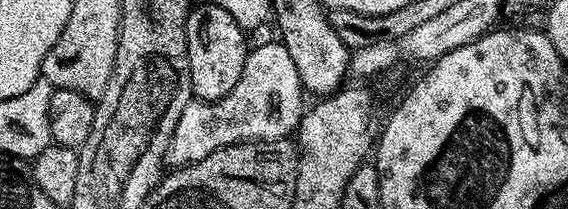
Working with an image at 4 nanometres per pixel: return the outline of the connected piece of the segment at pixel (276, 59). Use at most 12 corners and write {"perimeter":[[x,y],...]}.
{"perimeter":[[284,45],[249,49],[225,98],[178,116],[167,165],[289,137],[306,91]]}

